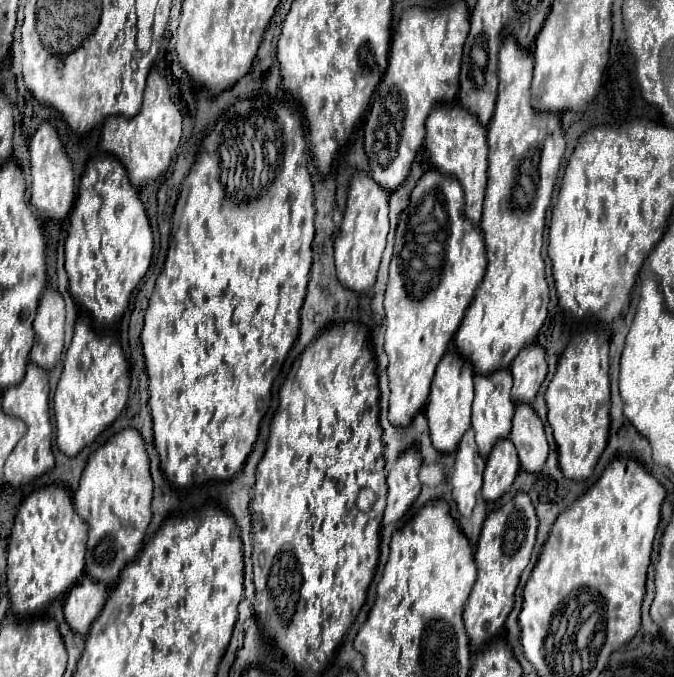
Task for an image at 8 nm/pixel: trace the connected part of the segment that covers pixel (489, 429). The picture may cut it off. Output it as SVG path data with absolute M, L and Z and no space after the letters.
M499 370L491 372L489 376L479 376L475 374L475 400L473 400L473 414L471 414L471 426L475 430L477 446L481 456L489 456L493 444L499 438L507 438L511 432L511 418L515 414L515 402L511 398L511 388L513 388L513 376L509 370Z

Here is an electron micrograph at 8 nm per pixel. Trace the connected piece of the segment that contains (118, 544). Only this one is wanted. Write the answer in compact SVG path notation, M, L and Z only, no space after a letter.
M127 428L113 434L89 456L79 488L73 494L73 504L89 526L85 570L93 580L115 584L121 568L137 556L151 520L151 498L153 480L149 474L149 456L139 430Z

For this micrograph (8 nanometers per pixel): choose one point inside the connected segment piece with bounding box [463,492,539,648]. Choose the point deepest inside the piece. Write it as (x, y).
(504, 548)

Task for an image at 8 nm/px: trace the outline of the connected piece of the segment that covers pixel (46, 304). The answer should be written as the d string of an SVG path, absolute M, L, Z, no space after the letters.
M47 286L41 294L37 316L33 322L35 342L31 348L31 362L51 370L63 350L63 332L65 332L65 304L59 290Z

